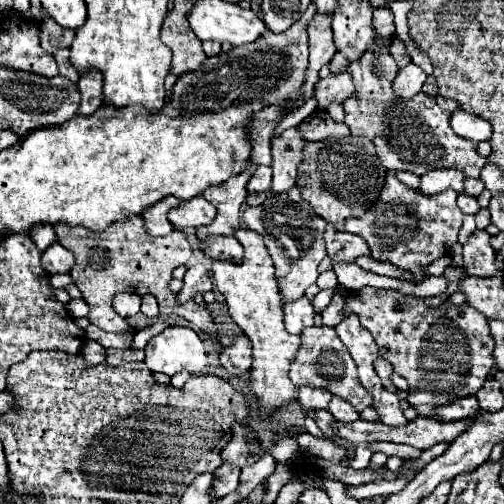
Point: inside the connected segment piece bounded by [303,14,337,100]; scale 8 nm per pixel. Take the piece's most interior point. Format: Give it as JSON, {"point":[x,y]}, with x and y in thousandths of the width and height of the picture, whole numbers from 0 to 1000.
{"point":[637,89]}

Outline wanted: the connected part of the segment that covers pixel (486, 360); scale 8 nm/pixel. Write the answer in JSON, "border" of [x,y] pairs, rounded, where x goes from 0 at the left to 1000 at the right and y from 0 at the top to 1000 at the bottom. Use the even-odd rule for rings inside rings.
{"border":[[[724,567],[688,587],[681,627],[692,623],[712,627],[716,647],[736,659],[744,683],[752,687],[752,702],[772,714],[780,734],[812,758],[808,798],[827,813],[831,825],[875,833],[867,825],[867,810],[919,786],[946,782],[982,722],[974,706],[978,679],[970,679],[970,687],[942,690],[942,702],[935,702],[931,687],[919,679],[915,698],[915,675],[974,675],[966,631],[931,603],[847,607],[839,591],[827,587]],[[859,706],[879,706],[879,718],[875,710],[867,714]]]}

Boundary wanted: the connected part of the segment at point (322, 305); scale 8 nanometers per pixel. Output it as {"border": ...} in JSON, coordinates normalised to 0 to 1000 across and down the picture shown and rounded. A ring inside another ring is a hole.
{"border":[[[637,575],[637,579],[625,587],[625,595],[621,595],[625,619],[641,619],[641,615],[653,607],[657,591],[661,591],[661,575]]]}

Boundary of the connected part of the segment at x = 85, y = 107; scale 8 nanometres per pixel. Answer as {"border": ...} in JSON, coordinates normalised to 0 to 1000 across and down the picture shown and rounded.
{"border":[[[173,143],[173,151],[157,151],[153,171],[161,183],[157,226],[177,230],[204,206],[204,151],[196,143]]]}

